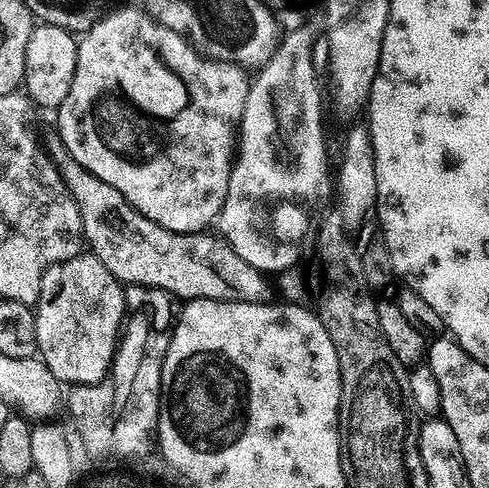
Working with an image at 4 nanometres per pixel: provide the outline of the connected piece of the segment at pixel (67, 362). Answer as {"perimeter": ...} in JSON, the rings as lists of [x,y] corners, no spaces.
{"perimeter":[[[84,251],[78,257],[57,263],[45,271],[39,288],[39,298],[35,301],[35,344],[38,356],[53,371],[53,375],[64,386],[98,386],[98,381],[108,376],[111,361],[115,357],[115,347],[121,338],[121,326],[125,320],[127,304],[123,298],[124,286],[112,275],[109,267],[101,263],[90,252]]]}

